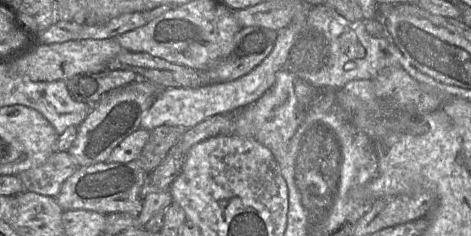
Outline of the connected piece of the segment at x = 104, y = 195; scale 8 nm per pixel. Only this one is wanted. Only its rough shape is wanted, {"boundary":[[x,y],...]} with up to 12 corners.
{"boundary":[[137,159],[83,166],[55,199],[63,211],[139,214]]}

